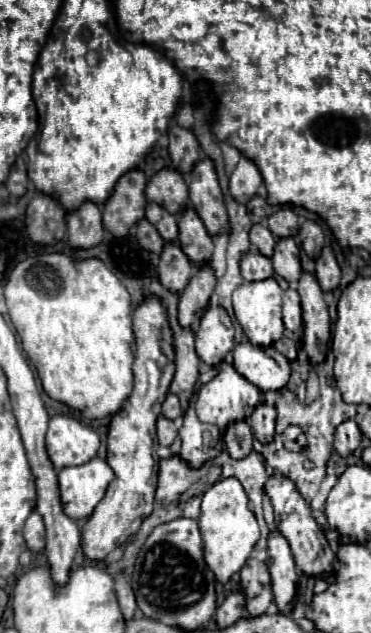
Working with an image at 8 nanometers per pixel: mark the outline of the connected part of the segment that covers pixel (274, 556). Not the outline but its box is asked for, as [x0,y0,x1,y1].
[267,531,299,617]

